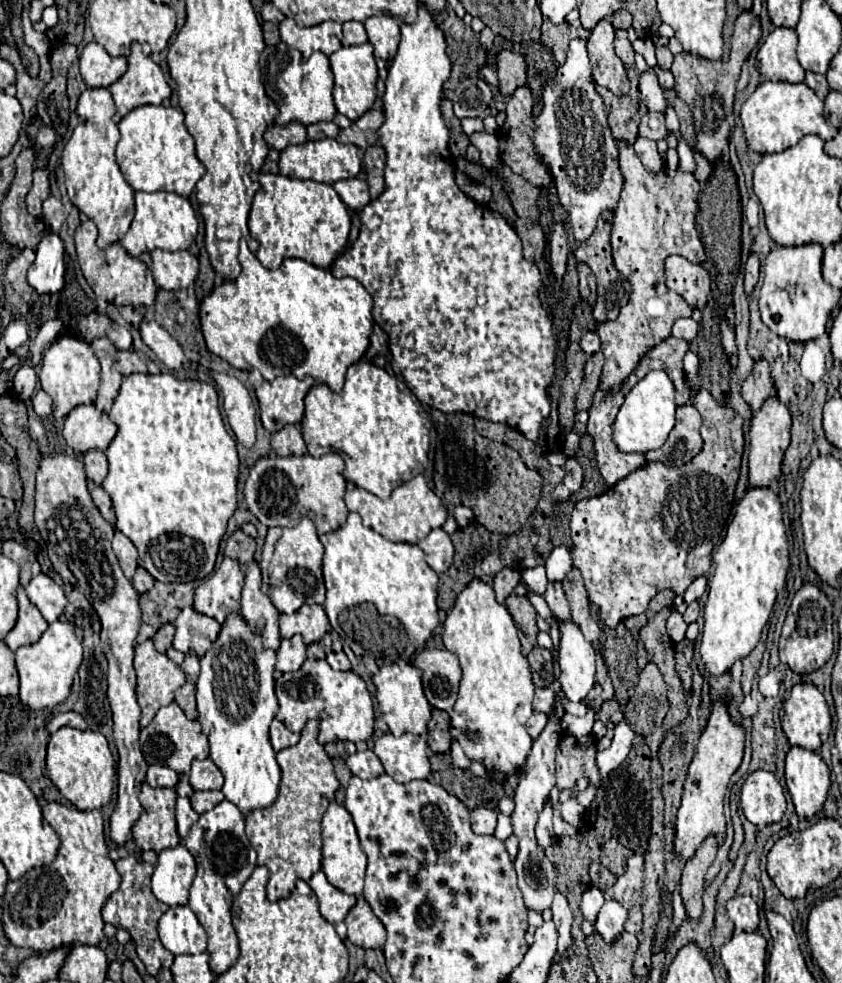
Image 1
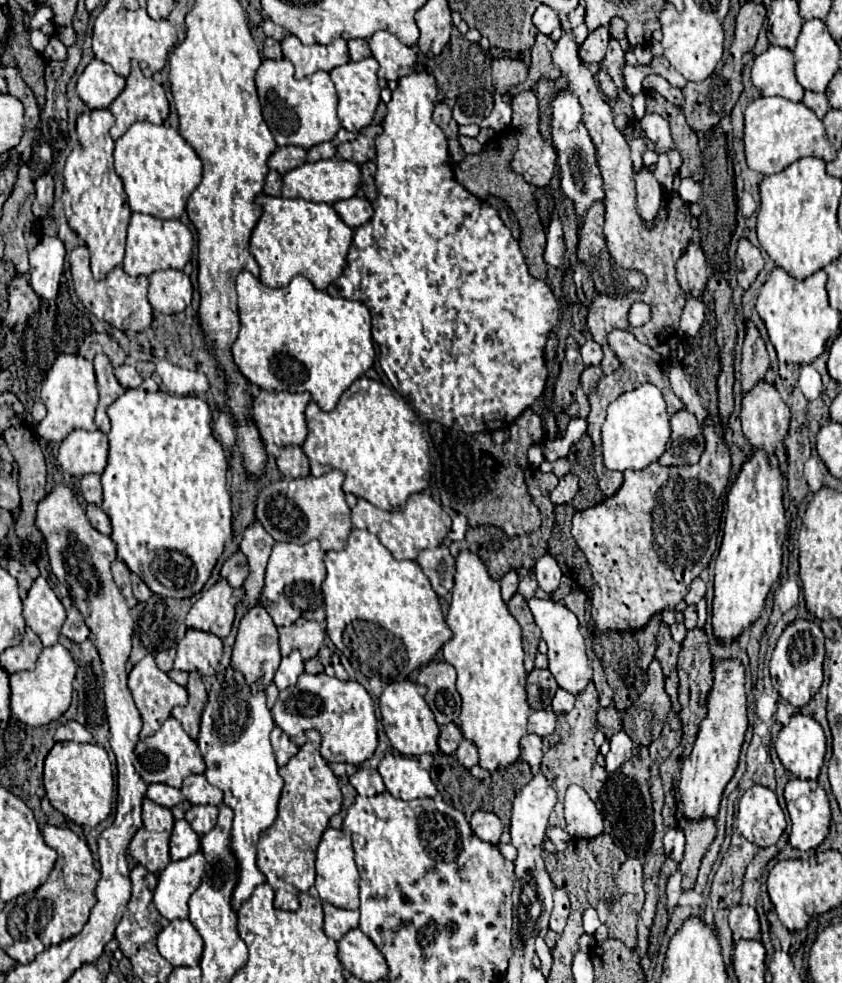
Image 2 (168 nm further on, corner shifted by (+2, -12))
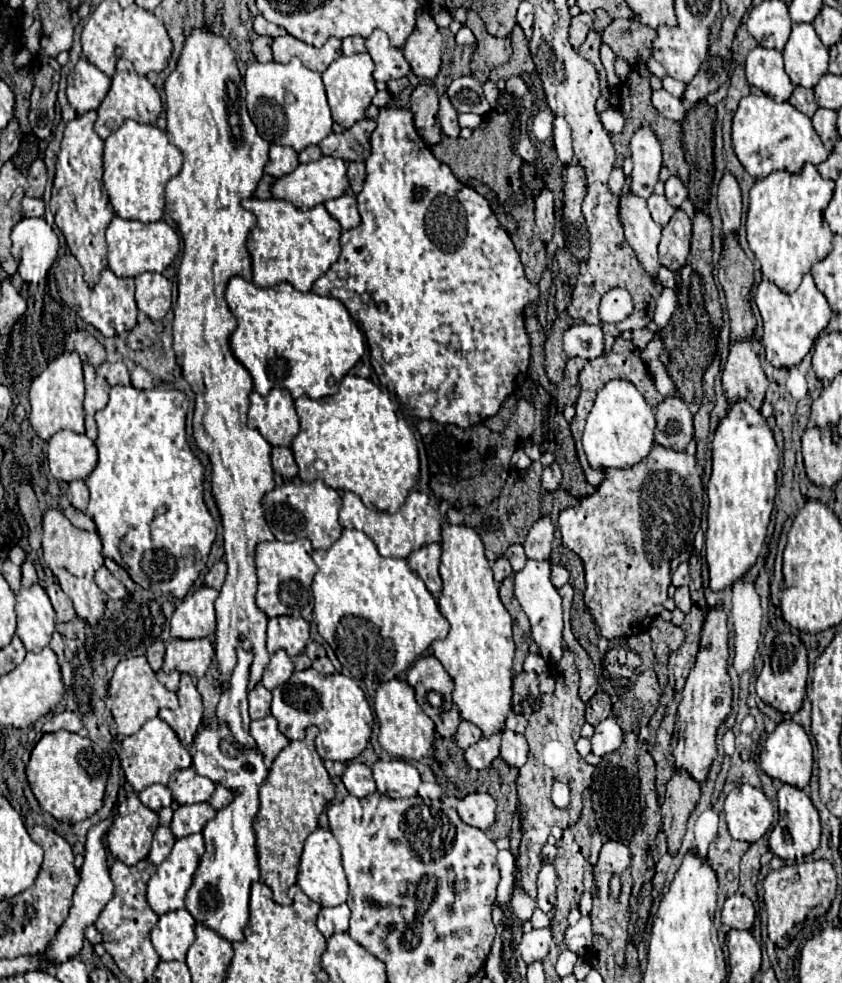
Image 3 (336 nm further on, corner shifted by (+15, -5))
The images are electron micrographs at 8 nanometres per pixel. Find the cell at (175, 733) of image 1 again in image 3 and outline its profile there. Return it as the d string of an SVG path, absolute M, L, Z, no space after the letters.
M160 717L146 721L138 733L124 737L116 751L118 751L120 765L126 773L126 779L134 787L134 791L140 791L140 789L154 785L154 783L166 785L174 771L188 769L192 765L190 751L180 743L176 733L172 731L172 727L166 721L162 721Z

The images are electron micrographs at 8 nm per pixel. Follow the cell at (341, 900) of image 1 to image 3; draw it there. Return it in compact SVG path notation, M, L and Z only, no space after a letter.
M336 905L336 907L322 907L318 913L318 929L328 939L332 933L346 931L350 919L348 905Z

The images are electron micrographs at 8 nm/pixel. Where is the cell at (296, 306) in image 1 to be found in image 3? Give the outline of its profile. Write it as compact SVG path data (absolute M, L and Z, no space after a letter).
M234 275L226 287L226 301L236 317L236 329L230 335L230 347L234 357L248 369L254 379L258 393L268 393L274 387L284 387L294 399L308 395L310 399L322 399L334 395L342 377L360 361L364 355L364 335L352 321L346 305L334 297L322 297L312 291L304 293L282 281L272 287L256 287L240 275Z

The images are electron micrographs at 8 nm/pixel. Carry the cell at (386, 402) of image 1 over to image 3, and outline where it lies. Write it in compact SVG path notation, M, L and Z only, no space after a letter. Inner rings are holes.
M346 375L340 381L340 389L336 395L328 395L318 401L310 397L300 397L294 401L294 405L300 417L300 433L294 437L292 443L292 453L300 469L298 477L304 481L322 479L332 489L344 489L356 493L368 509L396 513L396 509L400 509L400 505L406 501L410 489L418 483L420 477L416 439L406 419L400 415L398 403L392 401L390 395L382 393L382 389L374 385L370 379ZM316 459L326 463L324 471L314 469Z

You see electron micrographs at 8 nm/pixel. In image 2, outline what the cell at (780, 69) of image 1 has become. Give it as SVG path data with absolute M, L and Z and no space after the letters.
M769 46L755 58L753 84L763 96L781 96L791 102L803 100L803 86L795 78L793 52L781 46Z

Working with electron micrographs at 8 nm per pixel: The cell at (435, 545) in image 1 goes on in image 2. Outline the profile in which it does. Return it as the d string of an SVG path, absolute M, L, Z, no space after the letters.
M437 546L433 550L421 550L417 556L417 564L421 566L423 574L429 578L433 590L445 598L453 588L455 576L455 558L451 556L447 546Z

